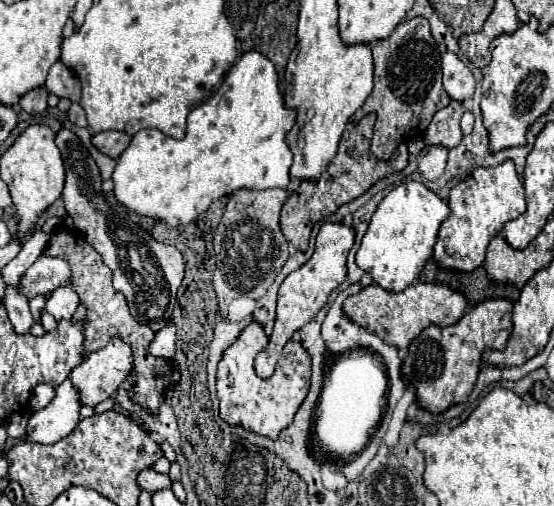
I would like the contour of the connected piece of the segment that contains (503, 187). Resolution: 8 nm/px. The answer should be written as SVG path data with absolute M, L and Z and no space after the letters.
M510 159L498 167L474 167L464 181L452 187L448 205L450 215L440 227L438 241L434 245L434 259L440 267L472 271L484 263L486 247L490 239L502 231L504 223L526 211L524 185Z

